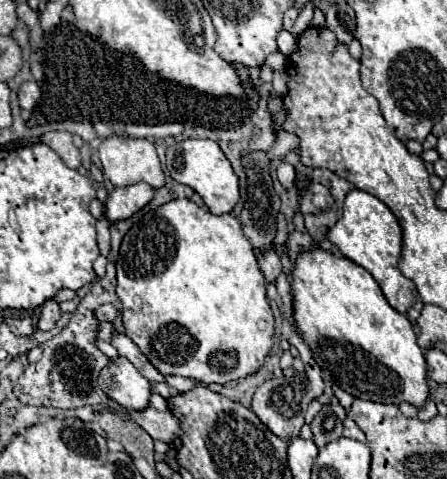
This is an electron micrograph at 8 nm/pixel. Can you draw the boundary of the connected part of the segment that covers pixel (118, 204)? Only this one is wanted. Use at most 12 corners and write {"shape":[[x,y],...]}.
{"shape":[[143,181],[115,187],[105,203],[109,221],[127,219],[151,201]]}

